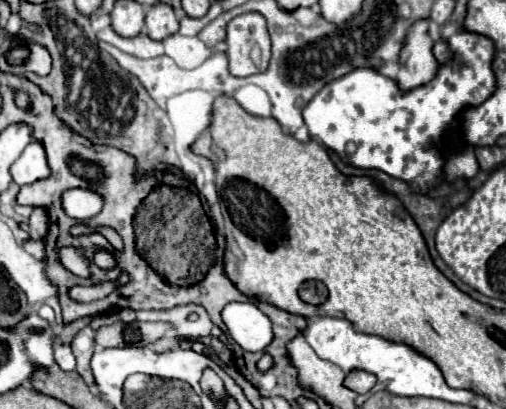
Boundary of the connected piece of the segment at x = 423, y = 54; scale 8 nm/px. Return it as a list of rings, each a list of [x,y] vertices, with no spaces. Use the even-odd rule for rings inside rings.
[[[419,20],[409,28],[407,44],[401,50],[397,84],[401,90],[413,90],[413,86],[425,86],[433,74],[437,74],[437,60],[431,54],[433,40],[427,34],[429,20]]]

